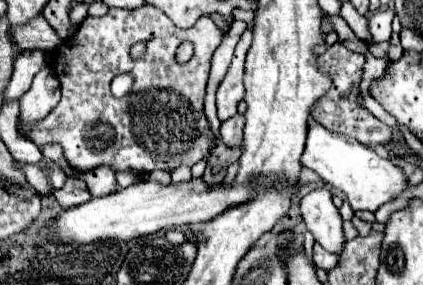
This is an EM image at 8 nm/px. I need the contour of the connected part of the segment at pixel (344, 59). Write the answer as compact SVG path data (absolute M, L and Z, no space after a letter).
M341 41L333 43L331 47L327 47L327 51L319 57L319 65L323 65L323 69L327 69L327 73L333 79L333 87L327 91L325 97L321 97L321 101L315 103L311 117L319 123L325 125L329 131L333 133L341 133L341 135L349 135L355 137L359 143L367 145L367 147L375 147L375 145L389 145L393 139L391 127L387 127L385 123L381 123L377 117L373 117L365 107L359 105L359 83L363 77L363 67L365 67L365 55L361 53L353 53L349 51Z

